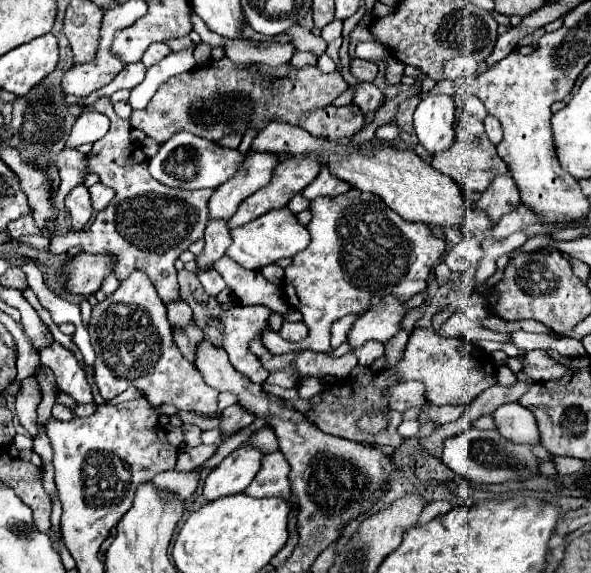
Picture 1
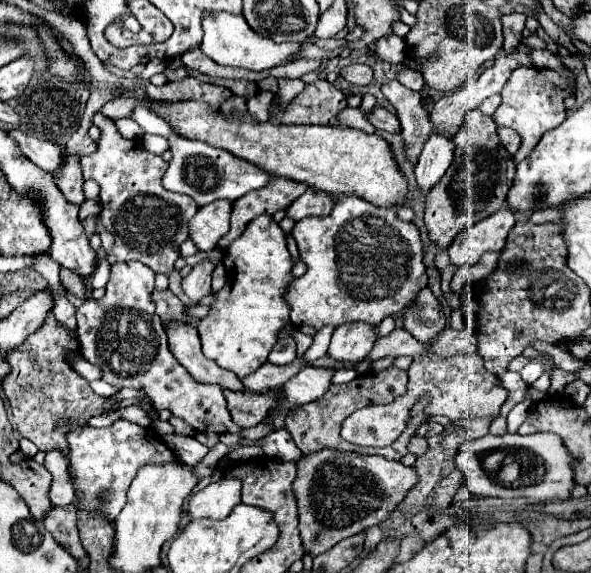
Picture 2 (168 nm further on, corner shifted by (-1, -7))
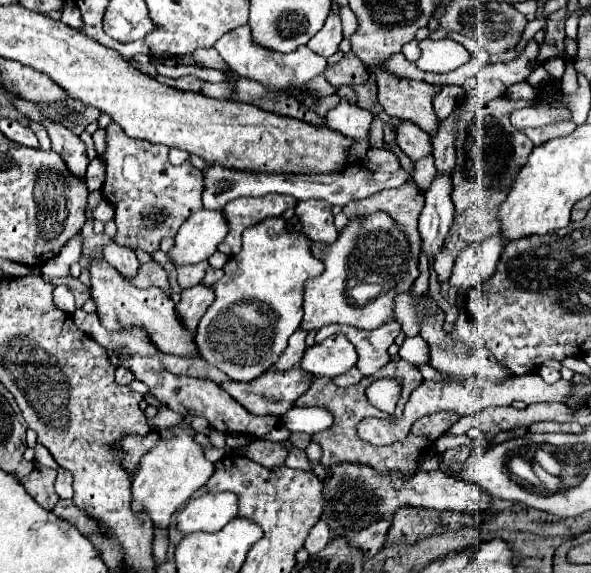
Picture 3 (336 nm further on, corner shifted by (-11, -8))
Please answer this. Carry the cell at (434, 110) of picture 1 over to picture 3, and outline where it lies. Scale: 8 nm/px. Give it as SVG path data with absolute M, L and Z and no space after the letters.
M436 172L428 192L424 192L424 210L418 218L418 232L422 236L422 250L432 256L444 244L444 238L454 220L454 204L450 200L452 178L450 174Z

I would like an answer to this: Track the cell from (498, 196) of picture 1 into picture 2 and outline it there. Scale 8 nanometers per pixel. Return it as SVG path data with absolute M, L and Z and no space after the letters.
M504 207L490 219L478 221L474 227L460 231L448 247L450 263L454 267L472 267L486 251L502 251L514 223L514 211Z

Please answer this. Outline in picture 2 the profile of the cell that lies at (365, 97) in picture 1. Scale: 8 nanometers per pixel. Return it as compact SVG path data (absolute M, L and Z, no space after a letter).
M376 107L372 113L370 113L370 123L376 127L376 129L382 129L382 131L388 131L388 133L398 133L400 131L400 121L394 113L382 109L382 107Z

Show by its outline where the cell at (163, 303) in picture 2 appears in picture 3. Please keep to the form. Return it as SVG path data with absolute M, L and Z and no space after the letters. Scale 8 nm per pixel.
M150 262L150 264L142 264L140 266L140 272L138 272L138 276L136 276L136 280L130 280L136 288L160 288L160 290L164 290L166 294L170 294L172 292L172 288L170 288L170 284L168 284L168 274L166 274L166 270L160 266L160 264L156 264L156 262Z

